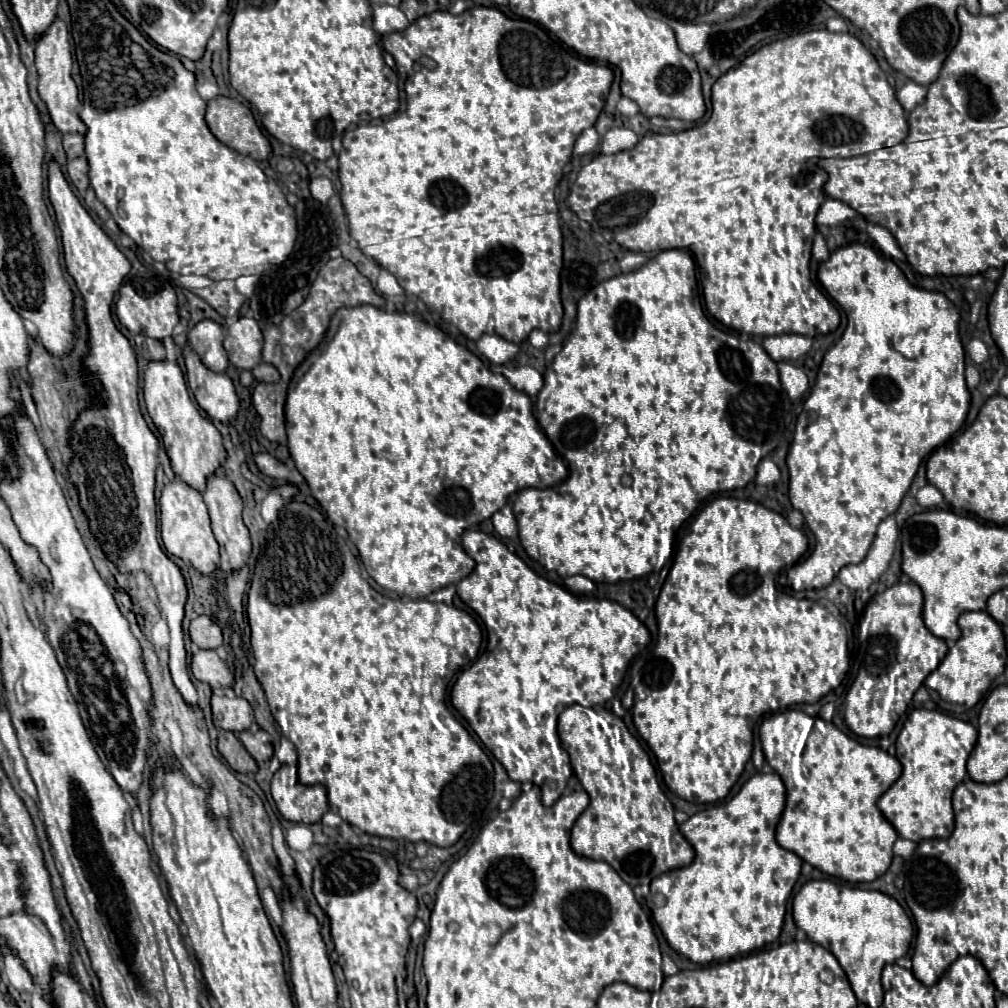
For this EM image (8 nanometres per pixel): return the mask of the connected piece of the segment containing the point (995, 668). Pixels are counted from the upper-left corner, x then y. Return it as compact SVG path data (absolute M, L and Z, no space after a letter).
M986 611L962 613L958 619L958 627L962 631L960 639L954 643L954 647L942 659L938 669L934 669L926 677L924 687L934 689L942 701L974 707L982 697L988 695L992 681L998 675L1002 675L1002 671L1004 671L1004 665L1006 665L1004 633L1002 633L1000 625Z

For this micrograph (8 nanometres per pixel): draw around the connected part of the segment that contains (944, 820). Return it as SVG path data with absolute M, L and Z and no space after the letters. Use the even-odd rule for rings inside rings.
M914 709L896 739L896 759L902 765L902 775L898 781L878 799L878 809L896 829L898 837L910 839L914 843L922 839L946 839L954 831L954 811L952 811L952 791L966 777L966 759L974 749L978 739L976 729L970 723L954 719L940 711Z

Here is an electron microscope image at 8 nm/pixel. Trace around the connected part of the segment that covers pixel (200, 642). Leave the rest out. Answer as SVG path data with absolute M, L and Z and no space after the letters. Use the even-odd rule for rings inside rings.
M200 615L190 623L190 639L200 649L218 649L222 645L222 631L210 617Z

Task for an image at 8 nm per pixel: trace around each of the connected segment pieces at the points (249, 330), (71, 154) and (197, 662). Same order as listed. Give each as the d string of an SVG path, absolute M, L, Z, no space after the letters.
M240 317L224 337L228 359L236 369L254 369L262 361L262 331L254 319Z
M64 133L62 143L64 143L64 151L68 159L84 155L84 137L80 133Z
M198 651L192 657L192 673L198 681L208 683L212 689L216 687L232 687L234 675L226 667L226 663L216 655L216 651Z

